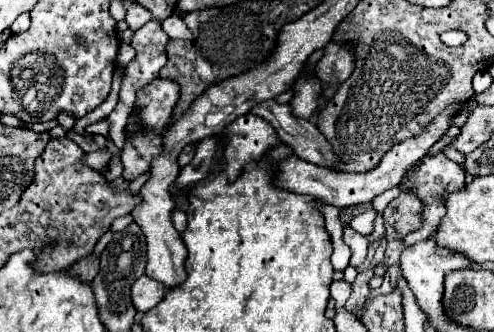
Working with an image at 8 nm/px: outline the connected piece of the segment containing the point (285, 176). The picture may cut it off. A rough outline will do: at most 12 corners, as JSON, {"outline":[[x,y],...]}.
{"outline":[[446,110],[418,138],[390,148],[362,174],[312,166],[298,156],[278,166],[278,186],[348,208],[398,186],[408,166],[470,110]]}

